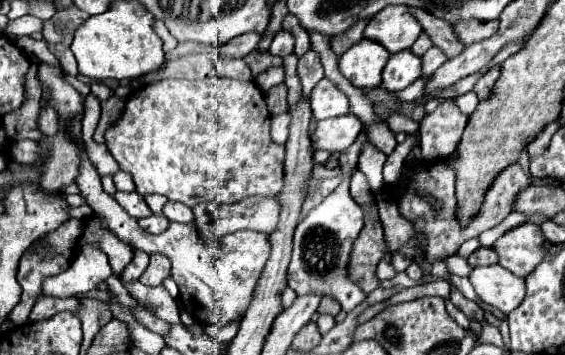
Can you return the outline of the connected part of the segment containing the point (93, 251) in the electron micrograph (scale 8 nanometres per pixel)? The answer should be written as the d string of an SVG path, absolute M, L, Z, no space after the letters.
M85 245L81 255L69 265L67 271L51 275L43 281L43 293L53 297L71 297L75 293L87 293L113 275L109 259L99 245Z

